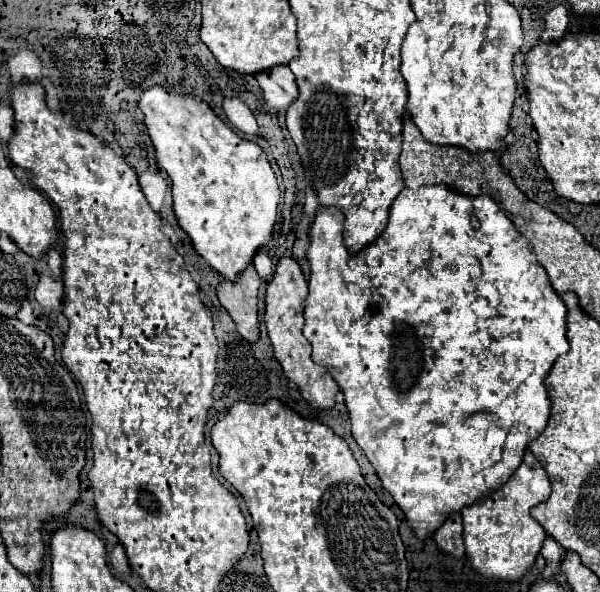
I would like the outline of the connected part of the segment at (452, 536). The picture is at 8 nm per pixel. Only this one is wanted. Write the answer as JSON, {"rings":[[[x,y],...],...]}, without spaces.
{"rings":[[[454,513],[446,519],[446,523],[434,533],[436,547],[444,555],[452,555],[456,559],[464,557],[464,541],[462,541],[462,517]]]}

